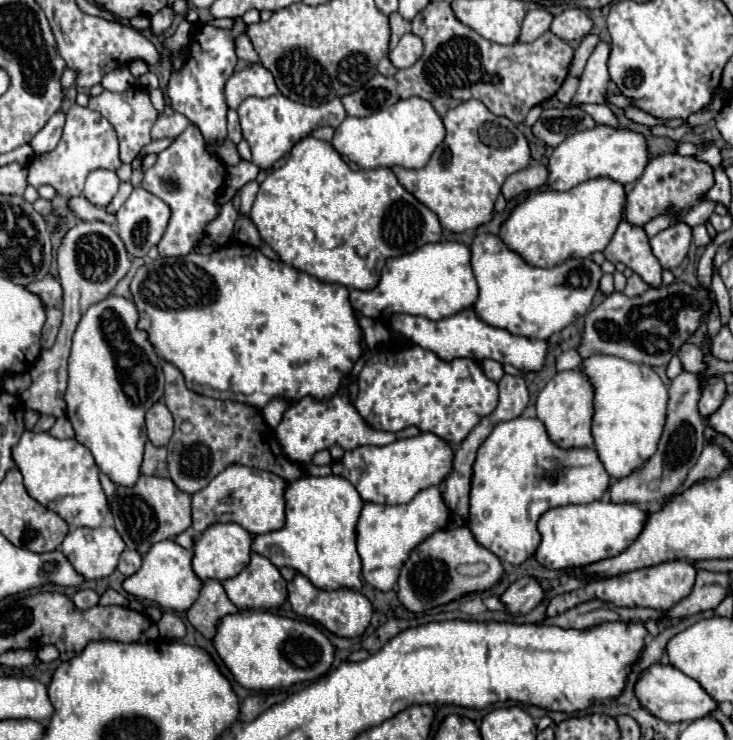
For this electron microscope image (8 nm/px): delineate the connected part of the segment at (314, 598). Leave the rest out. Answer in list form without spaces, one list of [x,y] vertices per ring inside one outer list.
[[[296,574],[288,582],[288,602],[298,616],[314,620],[314,622],[322,624],[326,630],[330,630],[332,634],[342,636],[342,638],[360,636],[366,630],[366,626],[370,624],[370,618],[372,618],[372,604],[364,594],[350,590],[350,588],[322,590],[322,588],[314,586],[314,590],[312,590],[312,582],[302,574]]]

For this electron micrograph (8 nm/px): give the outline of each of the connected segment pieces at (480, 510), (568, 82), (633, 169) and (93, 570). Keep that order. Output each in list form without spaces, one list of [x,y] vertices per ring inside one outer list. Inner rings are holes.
[[[514,418],[494,426],[472,464],[468,528],[476,542],[506,564],[522,564],[538,546],[538,518],[556,506],[600,500],[610,484],[594,448],[562,450],[552,444],[538,418]]]
[[[566,78],[564,84],[560,86],[560,90],[556,92],[556,98],[558,98],[562,104],[568,106],[568,104],[572,102],[576,90],[578,90],[578,78]]]
[[[596,126],[586,132],[576,132],[568,136],[560,146],[554,148],[550,162],[548,162],[548,188],[554,192],[564,192],[580,182],[590,178],[606,176],[620,184],[630,184],[638,180],[648,164],[648,150],[646,140],[642,134],[624,130],[624,128],[610,128],[610,126]]]
[[[114,526],[72,528],[60,546],[74,570],[86,580],[112,574],[124,548]]]

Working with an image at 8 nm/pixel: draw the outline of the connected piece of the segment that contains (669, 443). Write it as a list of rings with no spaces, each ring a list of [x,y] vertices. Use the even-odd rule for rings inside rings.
[[[682,372],[668,386],[668,396],[670,396],[670,400],[668,400],[666,424],[664,424],[662,438],[658,442],[658,450],[642,468],[634,470],[632,474],[618,478],[610,484],[608,496],[612,502],[618,502],[618,504],[626,502],[626,504],[638,506],[640,510],[654,512],[662,506],[662,500],[668,500],[668,496],[672,496],[680,490],[680,486],[686,480],[688,470],[696,464],[696,460],[706,444],[704,420],[698,414],[698,378],[690,376],[688,372]],[[652,486],[654,486],[654,490],[652,490]]]

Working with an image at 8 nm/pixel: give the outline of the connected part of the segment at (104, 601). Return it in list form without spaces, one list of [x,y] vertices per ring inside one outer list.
[[[106,590],[102,596],[100,596],[100,604],[102,606],[128,606],[128,600],[124,594],[116,592],[116,590]]]

